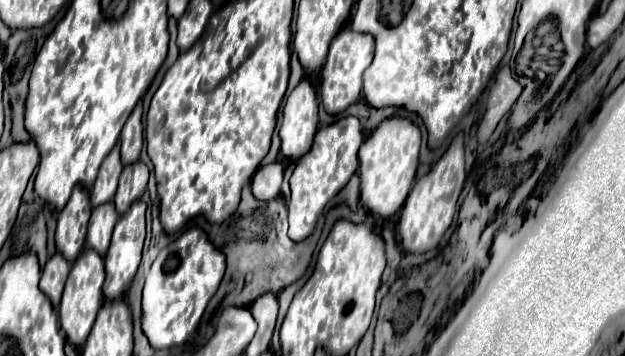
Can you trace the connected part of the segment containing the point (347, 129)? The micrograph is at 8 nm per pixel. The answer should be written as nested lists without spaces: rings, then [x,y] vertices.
[[[342,117],[342,119],[334,121],[332,125],[318,129],[318,133],[314,135],[314,143],[312,143],[310,151],[296,161],[296,169],[290,177],[292,195],[288,201],[288,211],[290,211],[288,237],[292,241],[302,241],[314,231],[316,219],[322,213],[322,209],[326,207],[326,203],[354,175],[354,171],[358,169],[358,155],[356,153],[358,153],[358,147],[362,141],[364,141],[364,135],[362,135],[360,121],[356,117]]]

